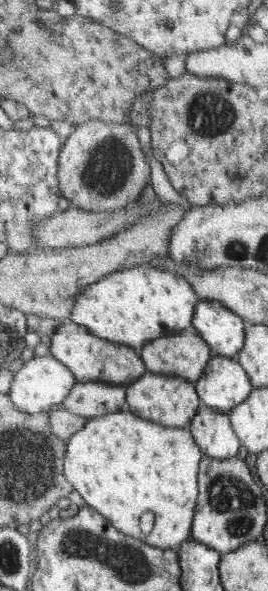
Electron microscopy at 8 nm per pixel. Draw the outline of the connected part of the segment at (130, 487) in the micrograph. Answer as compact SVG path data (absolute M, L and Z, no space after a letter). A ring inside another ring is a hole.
M123 409L118 412L107 414L104 416L97 416L89 419L84 425L82 430L75 432L67 444L67 454L65 457L65 476L66 479L76 488L77 492L80 492L84 496L84 500L88 502L91 508L94 508L98 513L104 514L108 518L109 522L112 522L120 532L126 532L128 536L136 536L136 539L140 538L144 542L160 547L161 549L179 548L182 543L192 538L192 522L194 522L194 510L197 511L197 503L199 499L199 469L201 459L204 454L202 453L201 446L197 444L194 439L192 431L188 427L170 427L156 423L151 420L144 420L144 417L131 412L129 409ZM146 512L156 512L156 532L150 532L150 534L144 534L142 528L140 528L140 520L142 520L142 514Z

